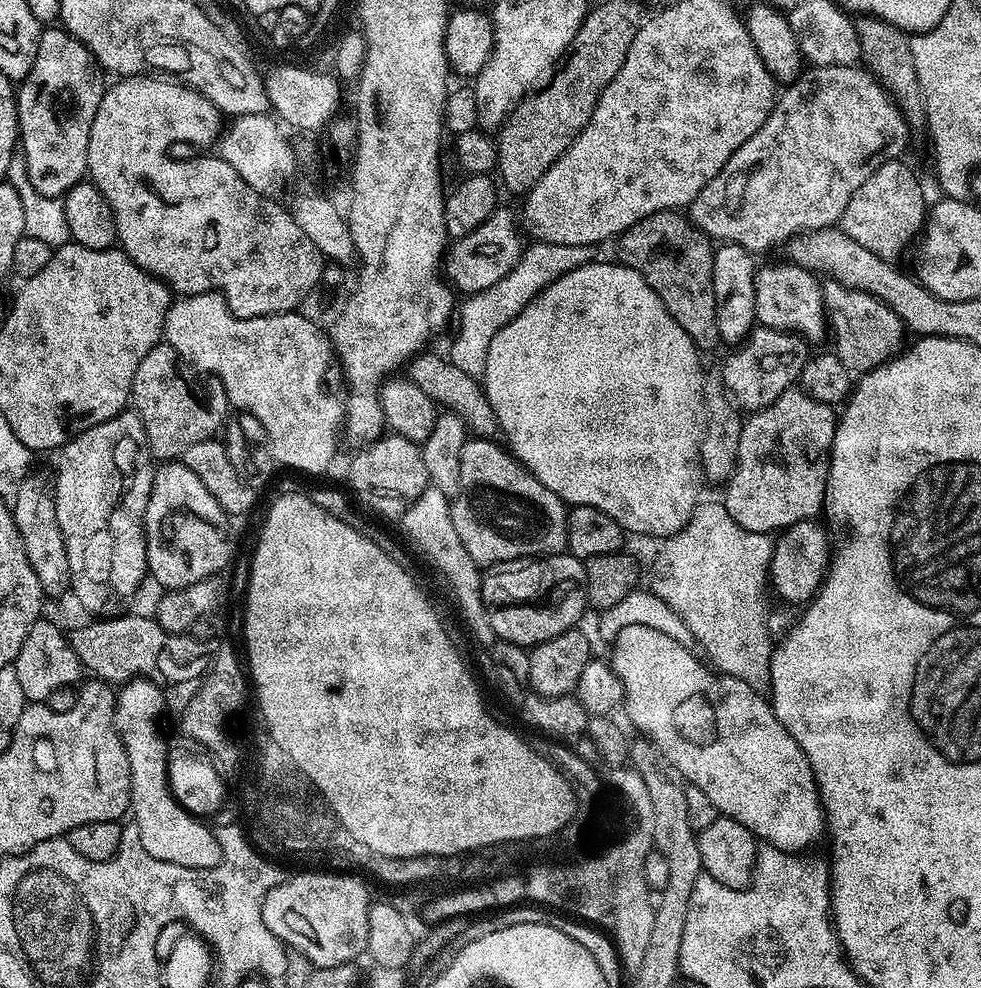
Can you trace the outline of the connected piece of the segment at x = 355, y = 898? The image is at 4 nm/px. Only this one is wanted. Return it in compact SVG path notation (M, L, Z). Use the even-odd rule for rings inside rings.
M300 872L297 876L289 875L278 886L274 886L266 894L266 898L262 902L262 922L266 922L266 926L280 939L289 949L300 952L306 959L316 968L329 968L330 966L338 966L339 964L353 963L357 958L355 956L364 956L368 946L368 931L370 930L370 922L368 921L368 909L370 907L370 899L368 900L368 888L356 876L339 876L336 872Z

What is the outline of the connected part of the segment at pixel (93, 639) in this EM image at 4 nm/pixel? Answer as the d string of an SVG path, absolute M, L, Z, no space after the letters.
M113 614L107 618L96 618L93 624L84 624L67 633L68 645L88 668L93 677L112 686L123 686L130 680L143 678L154 682L162 690L165 705L169 709L181 710L198 694L211 664L209 641L195 640L191 634L167 632L158 626L151 615L124 616Z

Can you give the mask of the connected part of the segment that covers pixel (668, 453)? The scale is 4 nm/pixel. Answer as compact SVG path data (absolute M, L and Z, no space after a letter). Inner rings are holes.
M619 262L606 264L590 263L578 266L578 270L570 270L562 274L545 292L539 292L525 308L498 334L494 334L494 342L490 342L490 350L486 350L486 366L482 377L485 397L493 407L499 431L506 441L513 456L546 486L546 490L554 490L565 505L594 506L602 510L602 514L610 514L614 522L618 522L625 533L637 532L640 536L660 536L667 538L682 530L688 521L688 515L701 503L700 451L704 441L704 382L706 373L700 365L702 353L696 343L674 322L670 310L650 290L650 286L634 270Z

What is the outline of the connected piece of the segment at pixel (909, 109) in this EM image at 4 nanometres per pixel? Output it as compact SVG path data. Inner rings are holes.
M861 15L855 21L858 42L860 43L860 60L879 80L880 85L892 95L892 99L899 104L902 114L909 125L923 125L926 120L924 111L924 95L918 82L918 70L914 70L914 54L910 54L910 36L898 26L880 20L877 16Z

